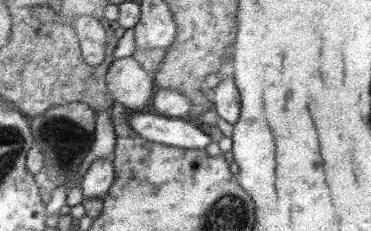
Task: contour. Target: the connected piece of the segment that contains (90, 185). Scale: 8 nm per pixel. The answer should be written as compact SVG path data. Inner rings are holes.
M105 158L94 160L81 178L82 199L102 200L107 188L113 184L114 168L112 161Z

